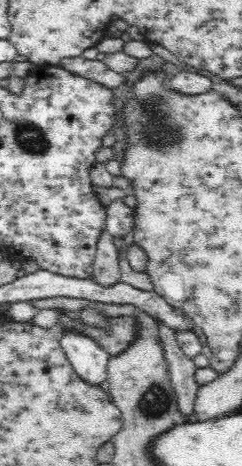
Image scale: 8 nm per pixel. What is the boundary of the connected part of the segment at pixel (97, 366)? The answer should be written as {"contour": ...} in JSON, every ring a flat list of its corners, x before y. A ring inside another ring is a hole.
{"contour":[[68,330,58,343,68,355,68,360,76,374,84,382,88,382,93,387,105,389,108,385,110,355,98,345,98,342,94,342,84,334]]}

